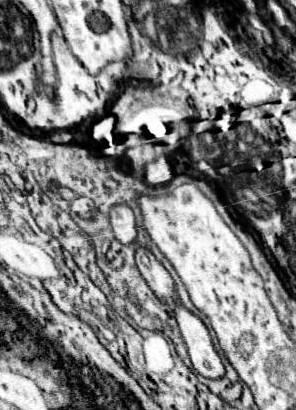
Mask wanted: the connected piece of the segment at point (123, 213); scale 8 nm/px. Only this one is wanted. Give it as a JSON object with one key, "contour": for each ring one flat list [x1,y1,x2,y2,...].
{"contour":[[125,203,111,207,109,219,111,219,113,233,121,243,133,243,135,241,135,237,137,237,135,217,133,217,133,211]]}

